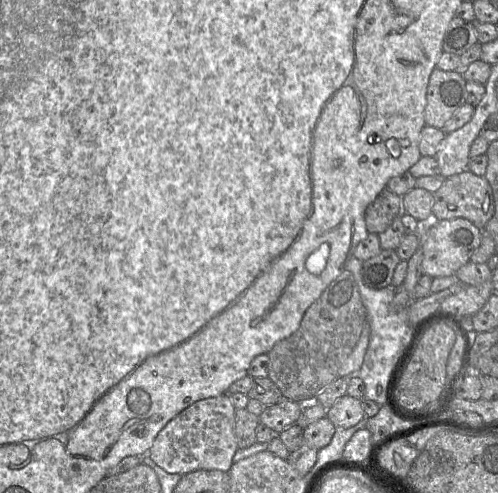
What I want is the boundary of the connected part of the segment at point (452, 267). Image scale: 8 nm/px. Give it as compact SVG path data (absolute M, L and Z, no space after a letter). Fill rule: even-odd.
M455 218L431 220L422 225L422 230L418 235L423 253L422 274L436 278L454 276L463 265L470 261L471 255L481 243L482 230L467 219Z

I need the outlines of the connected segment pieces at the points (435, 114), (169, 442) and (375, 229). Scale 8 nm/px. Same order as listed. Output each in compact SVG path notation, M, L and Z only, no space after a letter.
M435 67L426 92L425 124L442 129L465 103L466 80L462 71L441 70Z
M228 393L194 402L160 430L147 455L170 474L184 475L196 470L228 473L238 449L235 410Z
M388 188L383 189L366 208L365 224L368 233L380 234L402 213L402 197Z

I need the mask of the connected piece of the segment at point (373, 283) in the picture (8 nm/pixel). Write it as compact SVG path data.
M382 249L380 253L362 264L364 283L372 289L382 289L392 284L394 270L401 259L396 250Z

